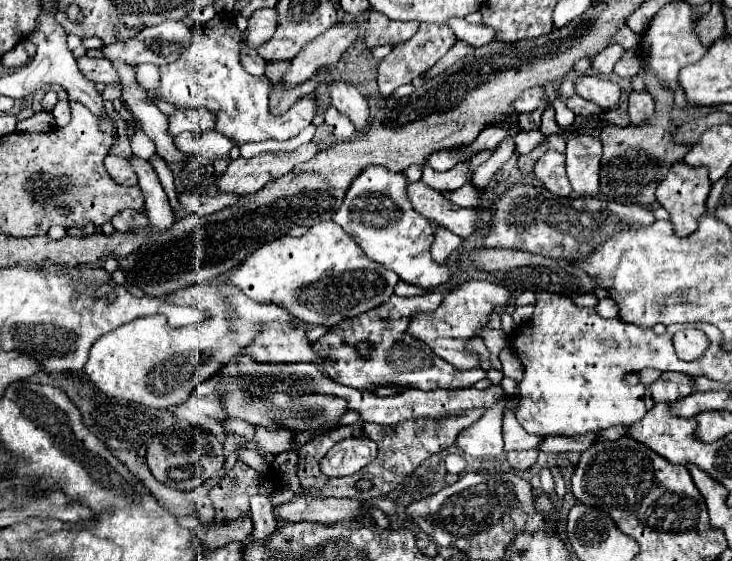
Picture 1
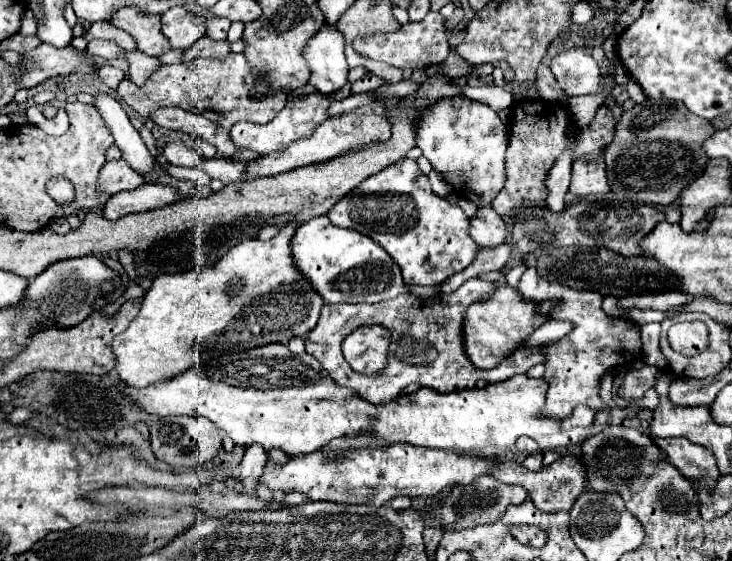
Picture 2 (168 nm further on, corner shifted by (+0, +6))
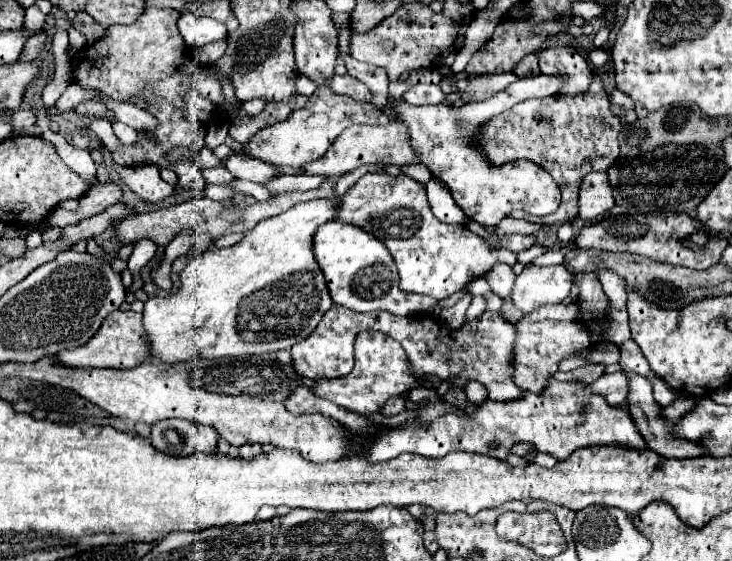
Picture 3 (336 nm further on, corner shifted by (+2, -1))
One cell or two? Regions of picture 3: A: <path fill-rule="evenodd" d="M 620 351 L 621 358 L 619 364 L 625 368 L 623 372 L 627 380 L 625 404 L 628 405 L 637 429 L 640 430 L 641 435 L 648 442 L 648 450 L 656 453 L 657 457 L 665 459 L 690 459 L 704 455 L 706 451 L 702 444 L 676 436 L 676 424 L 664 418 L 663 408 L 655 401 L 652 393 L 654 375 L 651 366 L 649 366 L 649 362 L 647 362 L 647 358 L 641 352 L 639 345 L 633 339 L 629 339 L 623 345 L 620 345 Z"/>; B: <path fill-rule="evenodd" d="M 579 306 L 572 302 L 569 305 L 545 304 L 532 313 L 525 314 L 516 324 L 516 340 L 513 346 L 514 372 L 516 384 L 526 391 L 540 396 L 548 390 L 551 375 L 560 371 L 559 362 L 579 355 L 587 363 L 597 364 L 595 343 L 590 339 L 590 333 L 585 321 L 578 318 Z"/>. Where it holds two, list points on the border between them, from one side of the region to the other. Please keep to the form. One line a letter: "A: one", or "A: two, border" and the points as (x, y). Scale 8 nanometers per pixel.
A: two, border (625, 368), (642, 374), (651, 382)
B: one

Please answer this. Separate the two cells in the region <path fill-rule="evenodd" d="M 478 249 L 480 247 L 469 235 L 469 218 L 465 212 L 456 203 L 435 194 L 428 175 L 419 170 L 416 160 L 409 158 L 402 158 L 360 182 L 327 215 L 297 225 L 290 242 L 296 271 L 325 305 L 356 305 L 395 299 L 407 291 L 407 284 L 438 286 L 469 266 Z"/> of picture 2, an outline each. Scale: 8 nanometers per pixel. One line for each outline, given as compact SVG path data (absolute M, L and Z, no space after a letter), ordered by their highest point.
M402 158L371 175L327 212L335 226L368 236L393 258L404 283L434 287L461 272L480 247L469 235L469 218L456 203L435 194L416 160Z
M326 215L297 225L290 251L296 271L319 294L325 305L378 303L395 299L407 291L400 268L382 246L357 230L335 226Z

